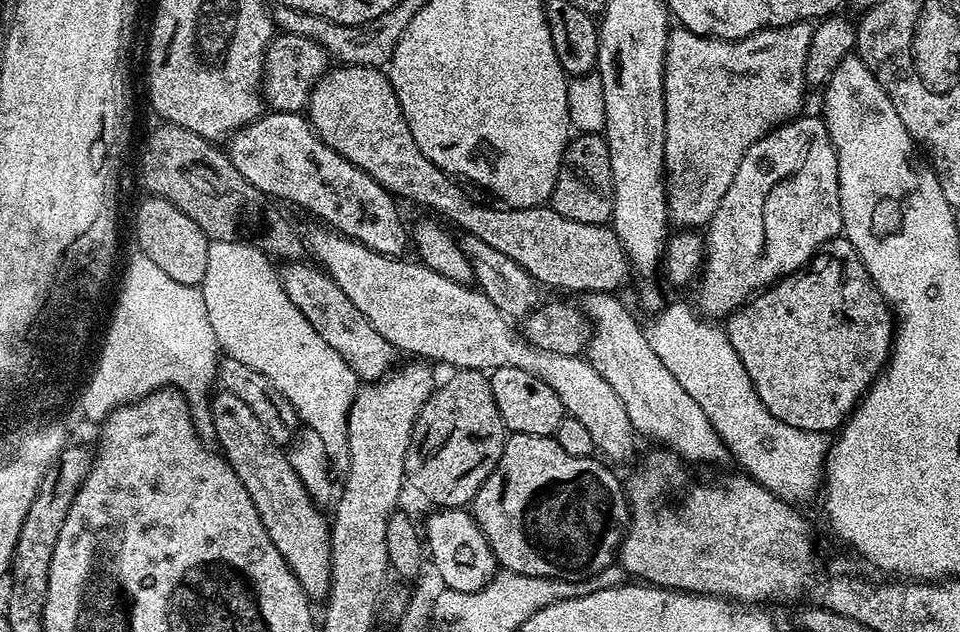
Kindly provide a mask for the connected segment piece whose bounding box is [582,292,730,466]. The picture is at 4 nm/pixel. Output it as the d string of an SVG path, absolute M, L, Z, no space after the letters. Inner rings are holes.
M589 292L583 297L582 311L592 325L592 338L586 349L589 364L610 382L614 394L622 398L633 429L641 437L657 440L657 445L676 453L689 465L720 464L729 459L728 447L710 426L710 418L702 414L702 406L682 390L678 378L662 366L662 358L654 354L647 335L636 325L632 312L611 292Z

